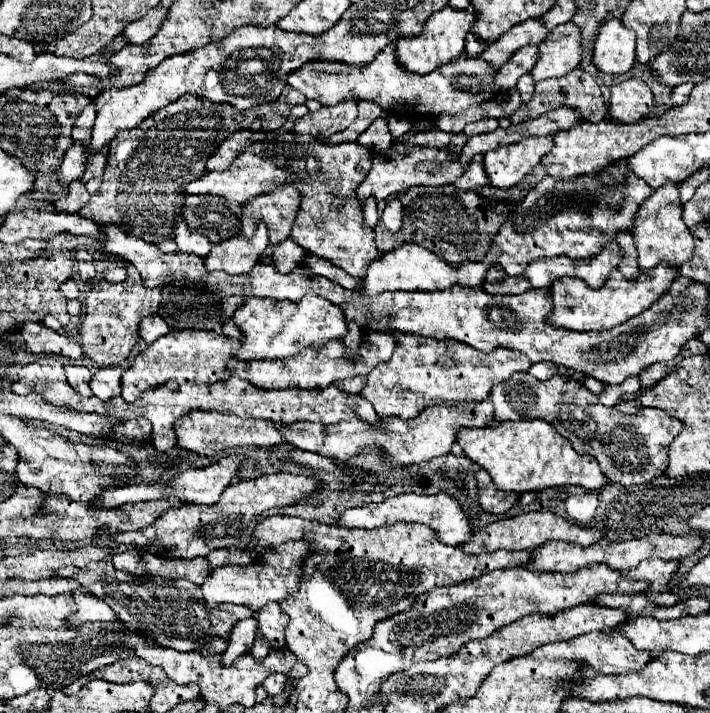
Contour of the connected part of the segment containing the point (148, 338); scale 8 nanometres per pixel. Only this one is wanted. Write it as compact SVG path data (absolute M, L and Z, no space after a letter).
M158 315L146 317L146 319L142 319L142 323L140 323L140 335L142 335L142 339L144 339L146 343L154 343L158 337L162 337L162 335L166 335L166 333L170 333L170 327L168 327Z

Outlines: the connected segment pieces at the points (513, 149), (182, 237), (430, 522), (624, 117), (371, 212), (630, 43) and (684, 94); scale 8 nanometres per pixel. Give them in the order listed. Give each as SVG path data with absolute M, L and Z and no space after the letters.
M552 133L542 137L524 137L510 147L498 147L494 151L488 151L484 155L484 167L490 183L502 189L520 183L522 177L528 175L534 165L538 165L540 159L554 147L552 137Z
M184 221L178 223L174 241L176 241L176 245L182 253L192 253L192 255L198 255L198 257L206 257L210 253L210 247L212 247L212 243L204 235L188 231Z
M402 493L398 497L386 499L382 503L368 503L362 507L354 507L354 509L346 509L340 519L338 525L340 527L366 527L366 529L374 529L374 527L382 527L382 525L390 525L394 521L408 521L408 523L422 523L432 527L432 531L438 535L438 539L442 539L442 543L448 545L460 545L464 541L470 539L472 529L470 529L470 519L468 515L460 509L460 505L446 493L438 493L438 495L414 495L414 493Z
M626 79L612 87L610 117L622 123L634 123L646 117L652 109L654 95L642 79Z
M369 198L364 203L364 221L366 225L374 228L378 223L378 203L375 199Z
M618 17L608 19L594 41L594 65L602 73L626 73L636 63L636 41L634 31L630 31Z
M682 83L682 85L678 85L678 87L674 87L672 89L672 101L674 101L674 105L682 105L682 103L686 103L688 101L688 95L690 95L690 91L692 91L692 83Z

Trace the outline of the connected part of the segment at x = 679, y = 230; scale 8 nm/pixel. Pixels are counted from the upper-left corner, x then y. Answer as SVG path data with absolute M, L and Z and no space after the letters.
M666 183L658 187L638 209L636 223L632 229L634 243L638 249L638 265L642 271L650 273L656 265L666 263L670 267L682 267L694 255L694 239L690 229L682 219L682 203L678 195L678 187L674 183Z

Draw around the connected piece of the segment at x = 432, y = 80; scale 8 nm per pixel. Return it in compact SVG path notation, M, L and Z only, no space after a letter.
M396 41L386 45L366 67L350 67L346 63L326 63L316 59L314 63L306 63L300 71L292 71L286 77L286 83L298 91L302 91L308 99L316 99L320 105L338 105L346 99L354 101L374 101L386 113L408 113L408 115L442 115L442 113L460 113L470 105L488 101L492 97L494 85L492 77L496 71L482 59L466 59L464 55L446 63L446 67L438 67L430 75L410 75L404 67L398 67L398 59L394 59Z

